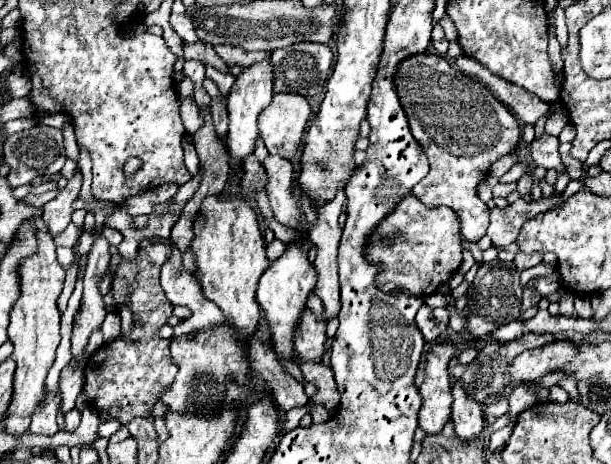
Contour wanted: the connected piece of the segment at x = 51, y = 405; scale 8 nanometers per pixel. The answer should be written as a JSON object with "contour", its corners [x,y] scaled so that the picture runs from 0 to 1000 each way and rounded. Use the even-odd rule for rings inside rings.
{"contour":[[[97,849],[74,853],[70,871],[64,871],[64,879],[57,879],[57,897],[51,897],[47,931],[74,935],[74,940],[93,935],[97,922],[93,922],[93,909],[90,909],[90,892],[93,892],[97,871],[100,871],[100,853]]]}

